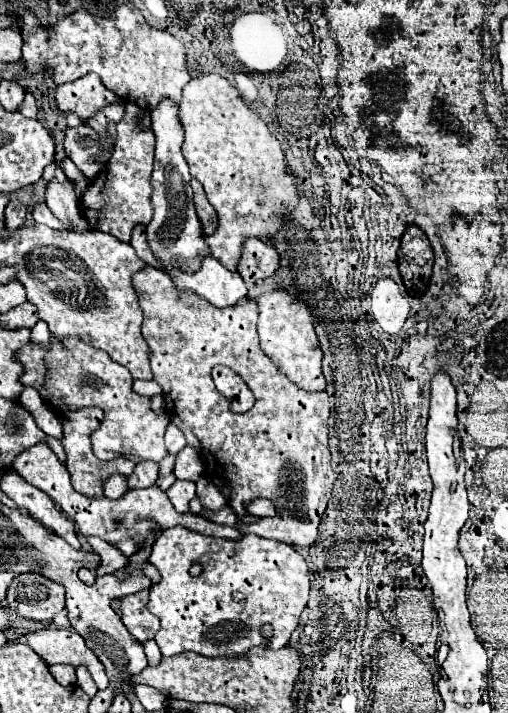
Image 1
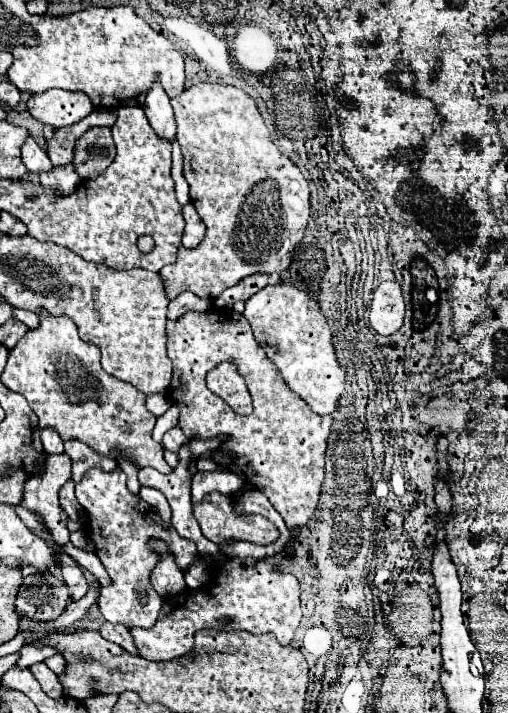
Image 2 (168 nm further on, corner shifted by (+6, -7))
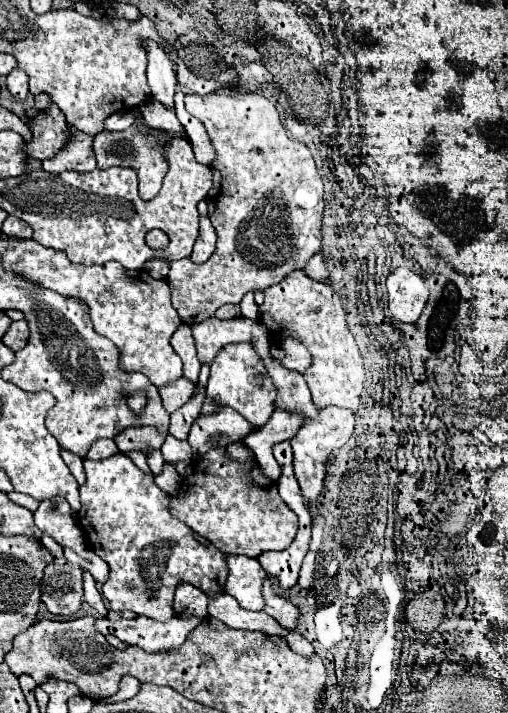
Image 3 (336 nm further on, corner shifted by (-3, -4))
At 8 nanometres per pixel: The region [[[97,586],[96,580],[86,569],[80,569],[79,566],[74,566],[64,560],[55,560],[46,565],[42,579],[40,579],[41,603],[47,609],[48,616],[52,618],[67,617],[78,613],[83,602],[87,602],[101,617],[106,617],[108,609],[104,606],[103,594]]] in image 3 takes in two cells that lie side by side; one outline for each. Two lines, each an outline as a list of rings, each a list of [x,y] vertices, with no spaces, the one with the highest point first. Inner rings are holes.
[[[55,560],[44,568],[40,579],[41,603],[48,616],[72,616],[83,603],[83,569],[64,560]]]
[[[83,569],[83,602],[89,604],[90,607],[94,608],[101,617],[106,617],[108,609],[104,606],[103,594],[97,588],[97,582],[94,577],[90,575],[90,572]]]

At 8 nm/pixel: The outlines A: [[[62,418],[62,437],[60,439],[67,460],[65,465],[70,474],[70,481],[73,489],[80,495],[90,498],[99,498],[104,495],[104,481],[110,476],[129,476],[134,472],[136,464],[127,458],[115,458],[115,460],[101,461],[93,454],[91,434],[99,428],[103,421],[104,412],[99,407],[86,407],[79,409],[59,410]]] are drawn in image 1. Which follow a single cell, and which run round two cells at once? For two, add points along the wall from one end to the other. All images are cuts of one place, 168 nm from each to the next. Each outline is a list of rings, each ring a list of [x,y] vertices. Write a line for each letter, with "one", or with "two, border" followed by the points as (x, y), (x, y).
A: one

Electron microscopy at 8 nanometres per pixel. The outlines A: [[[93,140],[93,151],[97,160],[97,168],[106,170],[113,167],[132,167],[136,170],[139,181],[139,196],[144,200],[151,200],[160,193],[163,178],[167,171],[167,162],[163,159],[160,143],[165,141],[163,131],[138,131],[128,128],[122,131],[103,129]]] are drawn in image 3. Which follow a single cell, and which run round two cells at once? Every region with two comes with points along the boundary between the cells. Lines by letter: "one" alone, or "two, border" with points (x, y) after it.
A: one

